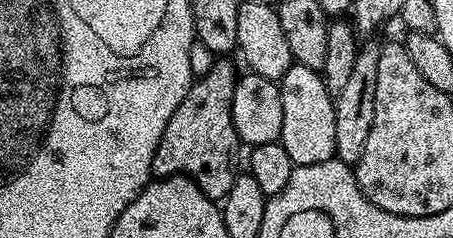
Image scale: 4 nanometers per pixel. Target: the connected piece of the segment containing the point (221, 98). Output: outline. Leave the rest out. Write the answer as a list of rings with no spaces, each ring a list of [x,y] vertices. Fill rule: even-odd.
[[[218,61],[210,73],[193,82],[186,97],[182,97],[182,105],[174,109],[174,117],[170,117],[162,133],[152,162],[153,176],[187,175],[200,186],[206,197],[213,201],[224,200],[226,193],[230,193],[230,185],[234,185],[236,180],[236,150],[242,147],[232,120],[237,78],[238,71],[228,61]]]

